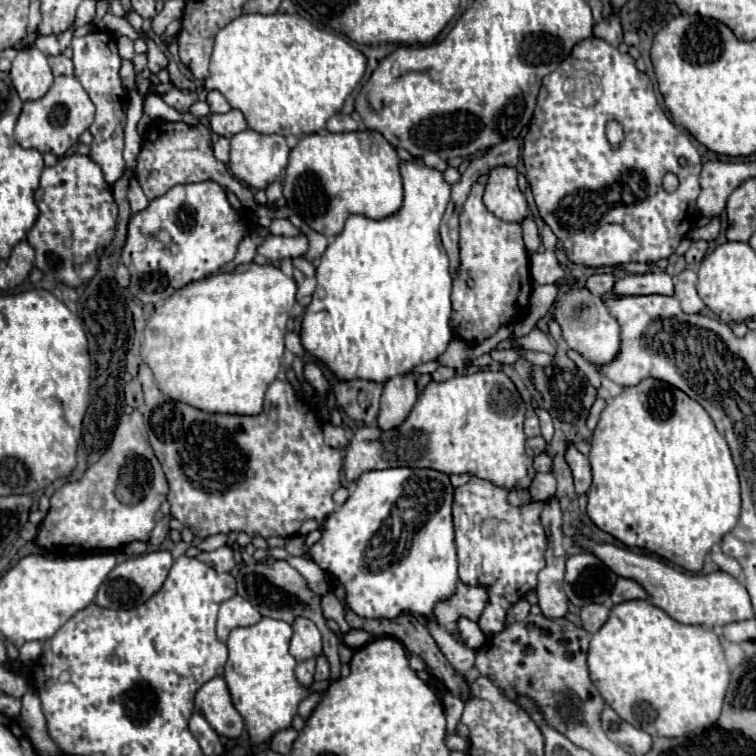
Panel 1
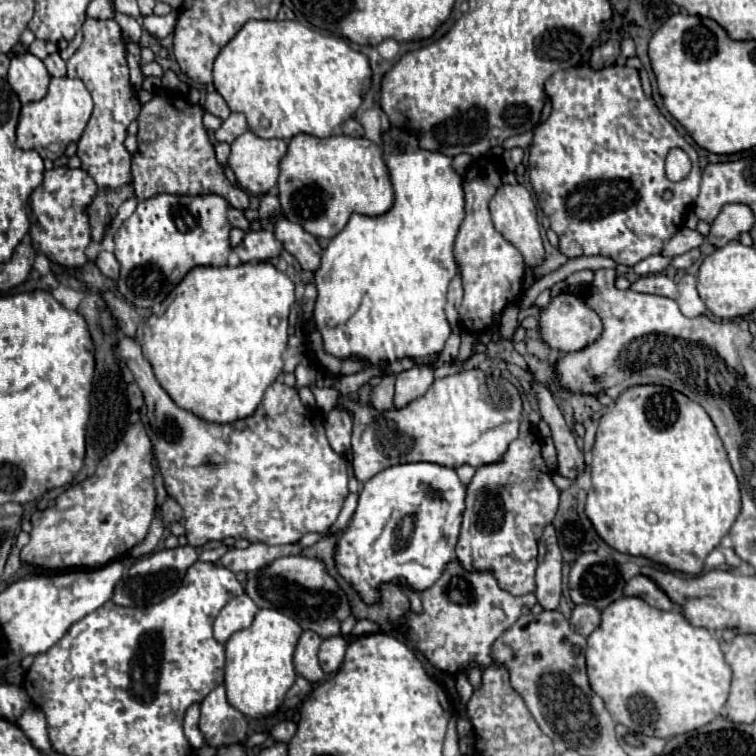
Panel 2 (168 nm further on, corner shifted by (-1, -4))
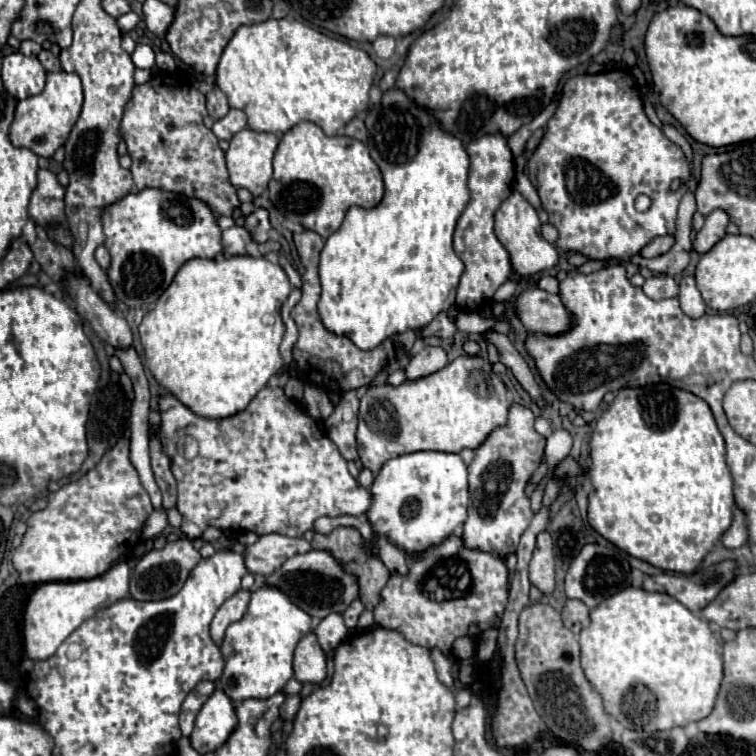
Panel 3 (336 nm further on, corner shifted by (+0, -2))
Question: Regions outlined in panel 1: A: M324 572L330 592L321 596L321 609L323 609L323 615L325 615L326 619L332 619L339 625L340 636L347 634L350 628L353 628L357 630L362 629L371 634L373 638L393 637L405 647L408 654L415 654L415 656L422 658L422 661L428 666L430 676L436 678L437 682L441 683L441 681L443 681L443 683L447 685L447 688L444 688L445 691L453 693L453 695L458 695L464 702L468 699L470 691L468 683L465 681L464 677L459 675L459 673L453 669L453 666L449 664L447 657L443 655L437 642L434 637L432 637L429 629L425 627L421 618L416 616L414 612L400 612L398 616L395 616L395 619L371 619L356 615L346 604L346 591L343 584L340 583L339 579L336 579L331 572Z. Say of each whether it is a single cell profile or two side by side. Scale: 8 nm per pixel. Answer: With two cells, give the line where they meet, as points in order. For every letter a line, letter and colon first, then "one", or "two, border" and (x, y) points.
A: two, border (329, 592), (341, 603), (345, 621), (350, 627)

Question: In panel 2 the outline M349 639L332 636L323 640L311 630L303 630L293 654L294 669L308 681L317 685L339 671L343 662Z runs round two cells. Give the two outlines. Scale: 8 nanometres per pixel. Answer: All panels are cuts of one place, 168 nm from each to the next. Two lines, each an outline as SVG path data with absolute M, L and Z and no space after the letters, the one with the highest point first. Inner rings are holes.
M303 630L293 654L294 669L308 681L317 685L326 679L319 664L318 652L323 639L311 630Z
M341 634L322 641L318 659L326 677L332 676L332 674L336 674L339 671L348 645L349 639Z

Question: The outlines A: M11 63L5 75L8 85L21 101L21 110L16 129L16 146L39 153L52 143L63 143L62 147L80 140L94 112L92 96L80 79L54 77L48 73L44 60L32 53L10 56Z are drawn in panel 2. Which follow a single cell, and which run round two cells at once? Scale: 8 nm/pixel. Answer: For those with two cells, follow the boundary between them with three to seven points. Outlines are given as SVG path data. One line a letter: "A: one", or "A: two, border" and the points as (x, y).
A: two, border (51, 78), (47, 91), (41, 98), (22, 105)

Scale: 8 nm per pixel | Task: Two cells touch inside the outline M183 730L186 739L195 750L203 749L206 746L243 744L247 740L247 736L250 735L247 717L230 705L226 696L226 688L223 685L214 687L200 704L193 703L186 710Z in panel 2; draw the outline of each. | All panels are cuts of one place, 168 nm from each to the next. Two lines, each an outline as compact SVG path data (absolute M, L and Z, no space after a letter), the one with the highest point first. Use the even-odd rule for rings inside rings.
M223 685L214 687L199 705L199 729L209 747L245 743L250 735L247 717L230 705Z
M193 703L189 709L186 710L186 714L183 722L184 735L188 739L192 748L203 749L208 746L204 733L199 729L199 718L200 718L200 705Z

